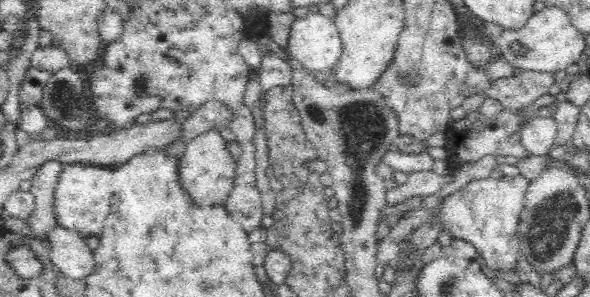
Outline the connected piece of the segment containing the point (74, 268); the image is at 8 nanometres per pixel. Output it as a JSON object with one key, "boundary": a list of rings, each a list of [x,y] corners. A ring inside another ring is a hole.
{"boundary":[[[60,225],[49,234],[49,255],[64,277],[82,280],[95,269],[93,250],[86,239],[79,232]]]}

